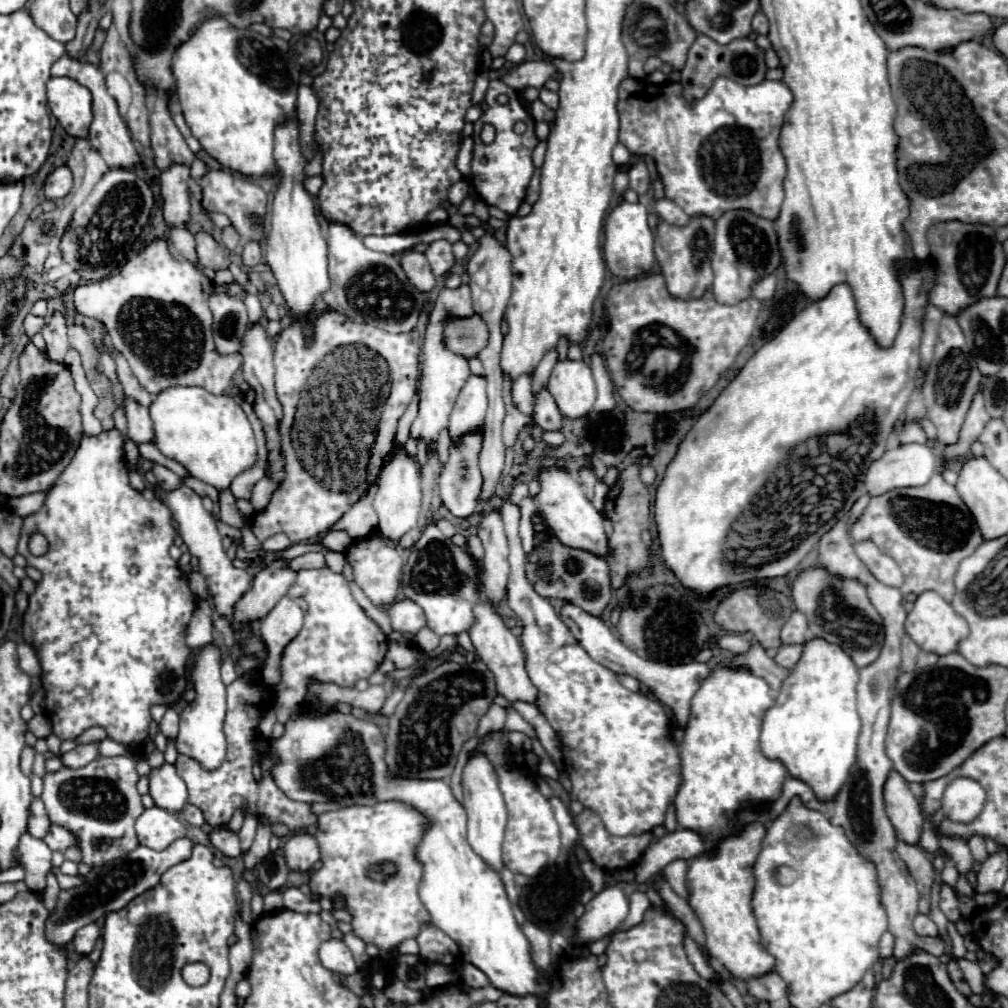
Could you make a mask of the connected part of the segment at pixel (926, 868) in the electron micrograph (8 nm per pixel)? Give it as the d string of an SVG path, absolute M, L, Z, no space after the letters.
M896 839L896 851L898 851L900 859L906 863L910 875L918 883L920 913L928 913L928 909L930 909L930 887L932 887L932 881L936 875L930 857L926 855L926 851L920 845L910 845L902 839Z

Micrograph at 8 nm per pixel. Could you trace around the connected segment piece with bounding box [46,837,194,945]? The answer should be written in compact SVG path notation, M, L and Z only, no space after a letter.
M188 837L176 839L170 847L162 849L162 851L138 845L126 857L114 859L112 863L104 865L102 869L96 869L94 879L82 883L80 887L60 891L58 909L54 913L50 913L48 923L46 923L48 939L52 939L52 943L58 943L58 945L68 945L80 927L94 923L94 921L102 921L104 915L108 915L110 911L118 911L118 909L126 907L134 897L152 889L160 881L164 871L168 871L172 865L176 865L192 855L192 847L194 847L194 843Z

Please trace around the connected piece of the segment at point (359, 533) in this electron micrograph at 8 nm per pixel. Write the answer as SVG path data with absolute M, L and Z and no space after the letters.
M372 483L368 495L364 495L364 499L358 499L354 507L330 531L346 531L352 539L362 539L374 533L378 527L378 515L372 507L374 491L376 491L376 483Z

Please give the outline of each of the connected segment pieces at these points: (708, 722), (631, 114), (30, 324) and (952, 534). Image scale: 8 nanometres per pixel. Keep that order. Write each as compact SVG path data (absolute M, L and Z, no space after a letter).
M716 665L692 697L692 713L680 745L682 783L674 807L682 827L720 839L738 831L736 811L742 805L774 801L786 779L778 761L768 761L760 749L764 713L776 703L770 685L744 667Z
M624 79L624 83L620 85L620 101L618 101L618 111L620 111L620 143L624 143L632 155L650 155L654 157L656 161L656 167L658 167L658 173L662 175L664 179L664 189L666 189L666 197L672 199L674 203L680 203L680 207L684 207L684 211L688 215L712 215L712 219L718 219L724 211L730 211L730 209L748 209L764 219L770 219L774 221L778 211L780 211L780 203L784 199L784 193L782 193L782 179L786 175L786 163L784 163L784 157L778 149L778 135L780 135L780 127L782 127L782 119L784 119L784 113L788 111L792 103L792 93L788 91L788 87L782 83L782 81L768 81L764 79L762 83L758 85L740 85L732 79L716 79L716 83L710 87L708 95L700 101L696 101L694 105L688 105L684 103L682 99L682 87L680 83L670 83L670 85L664 85L660 89L660 85L650 85L648 81L638 81L638 79Z
M28 315L28 317L24 319L24 331L26 331L26 335L30 335L30 337L36 335L36 333L40 333L44 325L46 325L46 319L44 319L44 317Z
M940 473L922 487L904 487L872 497L862 517L850 529L850 535L854 541L872 539L898 563L904 573L904 585L900 589L904 595L936 591L948 601L954 597L952 579L960 561L972 555L984 541L956 487L946 483Z

